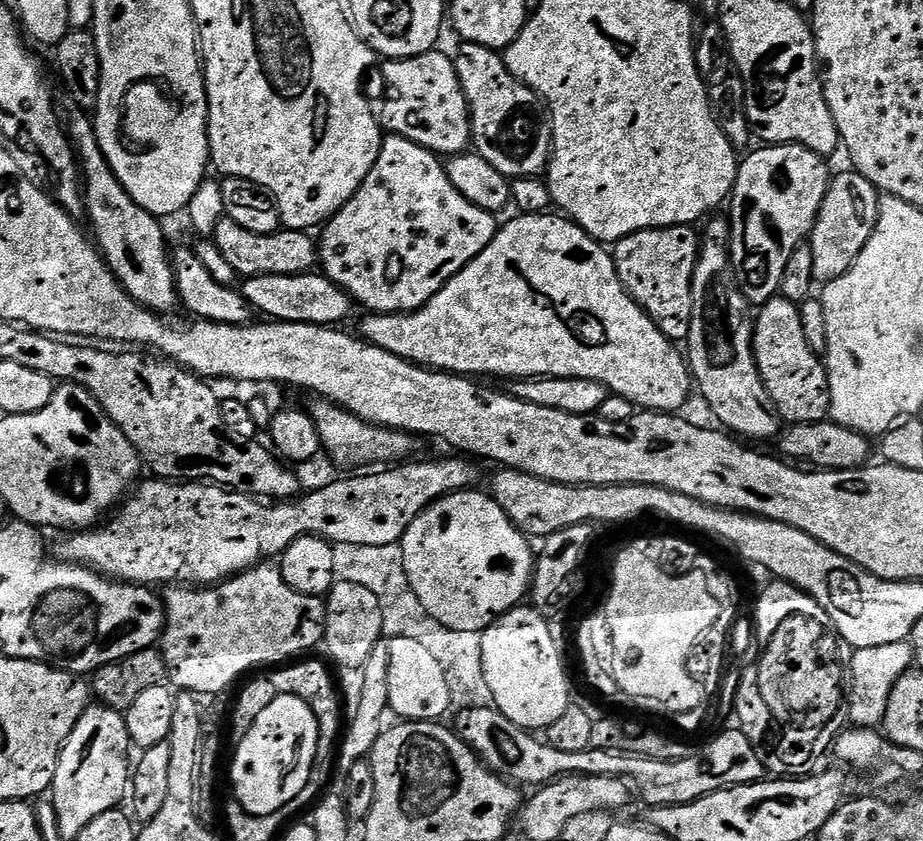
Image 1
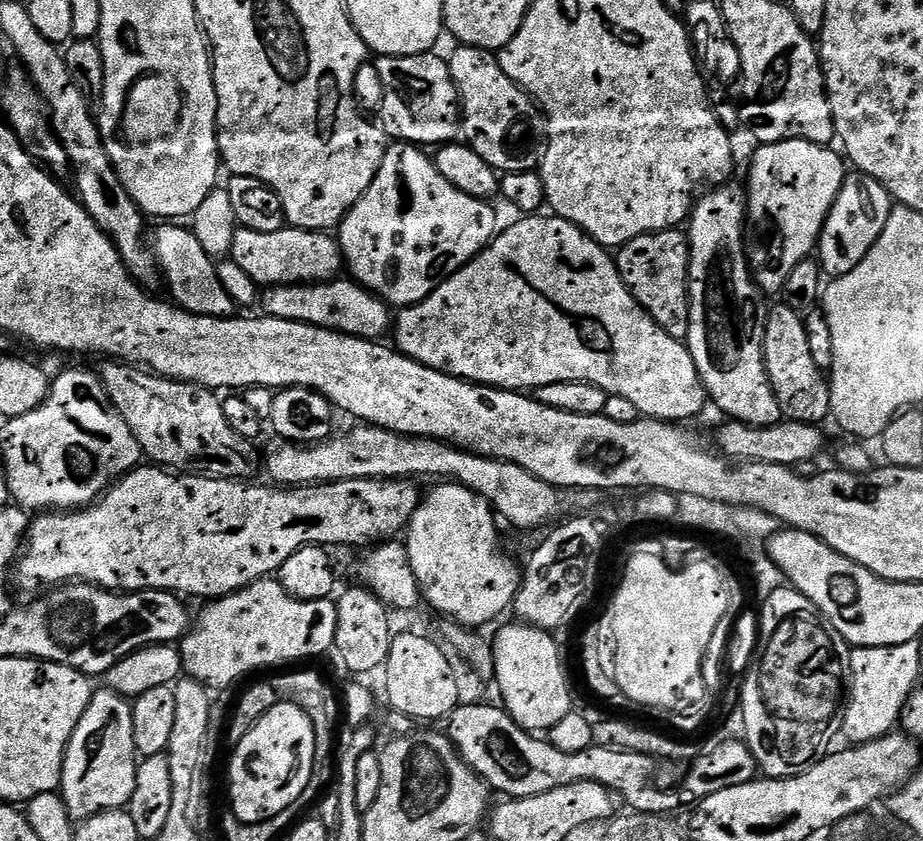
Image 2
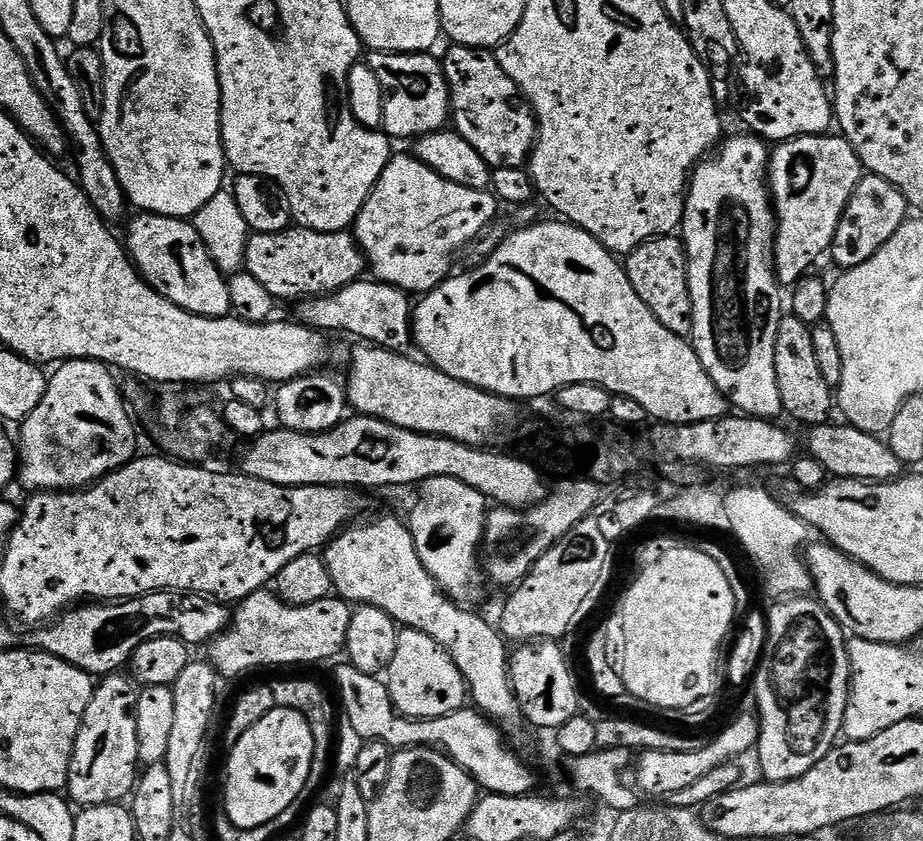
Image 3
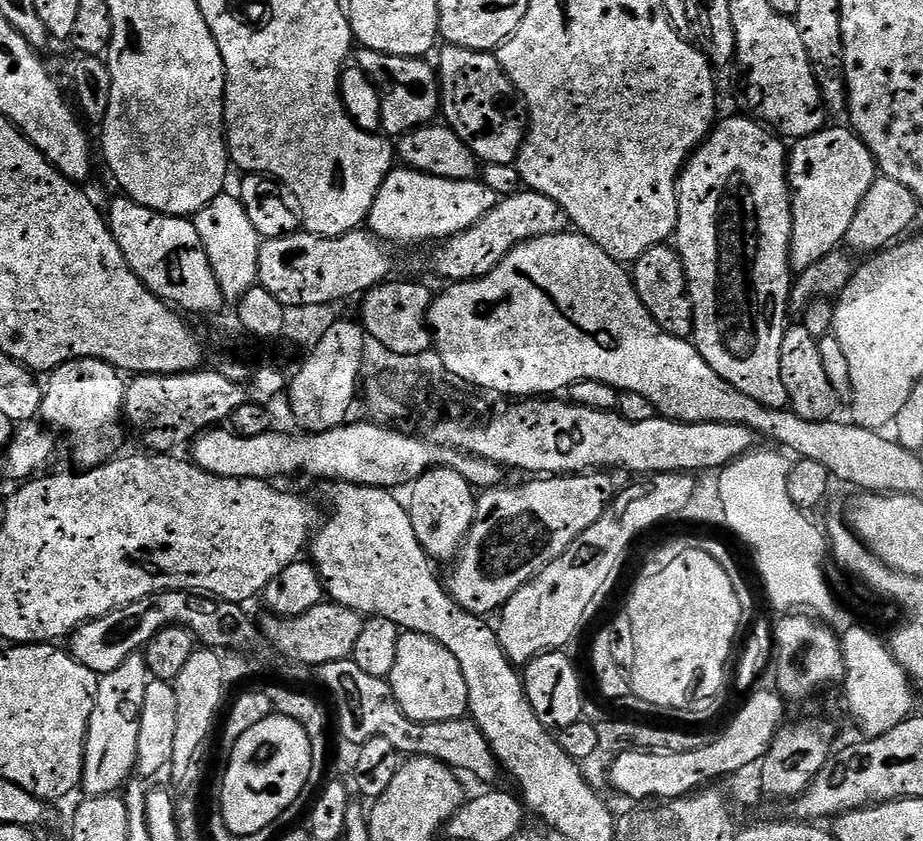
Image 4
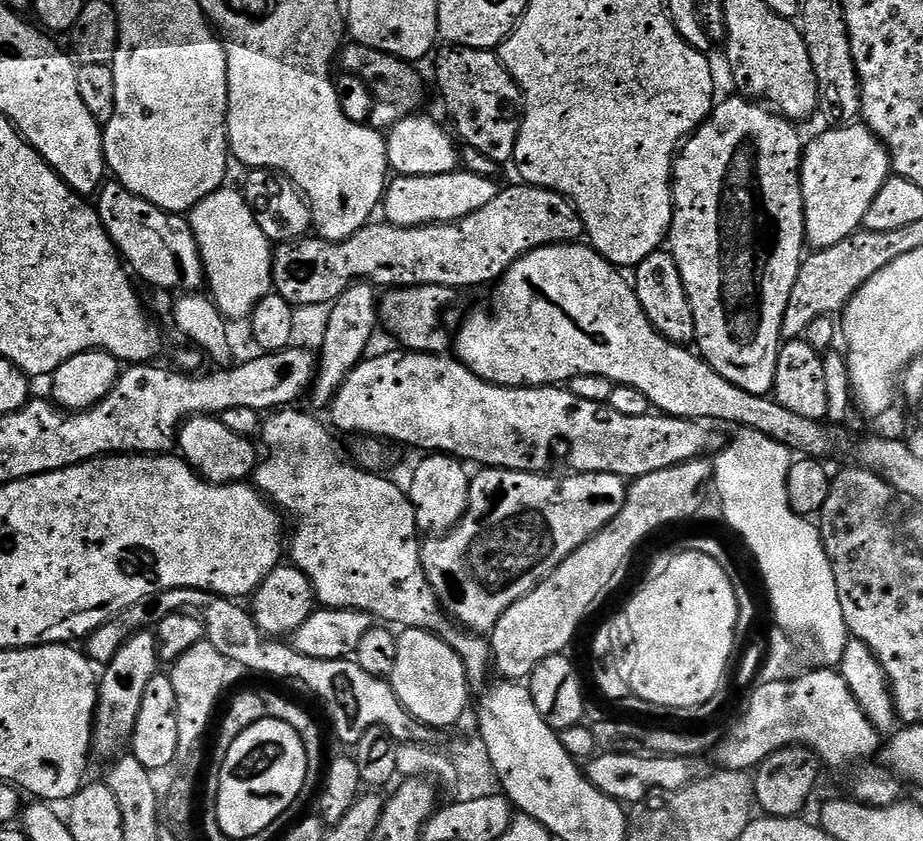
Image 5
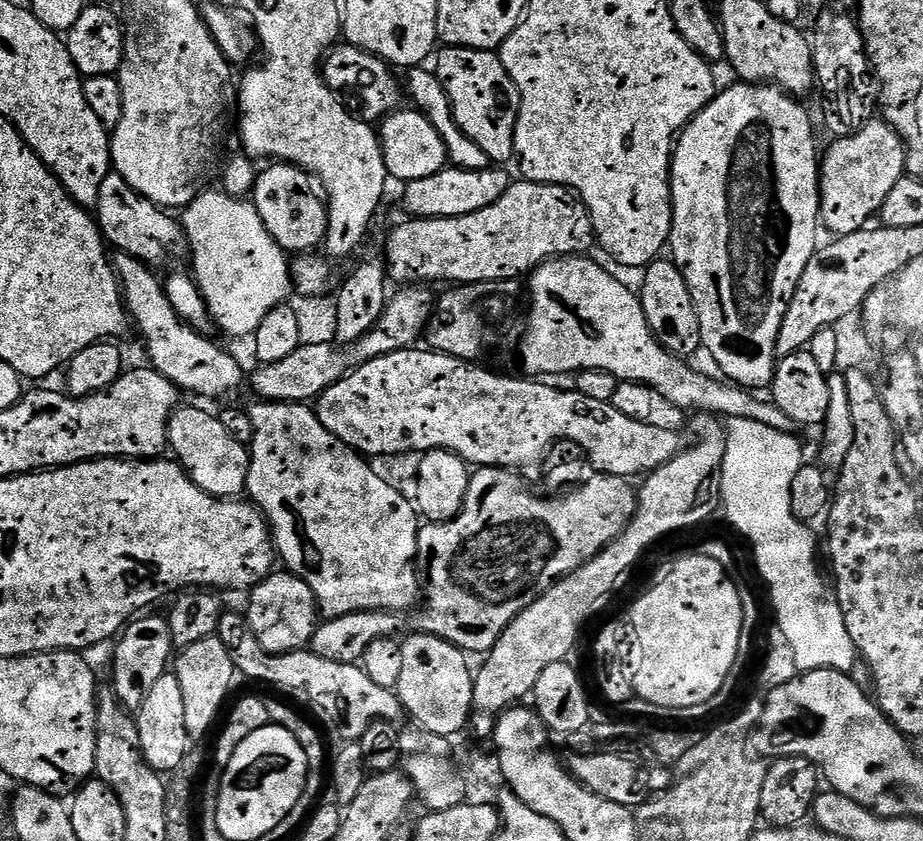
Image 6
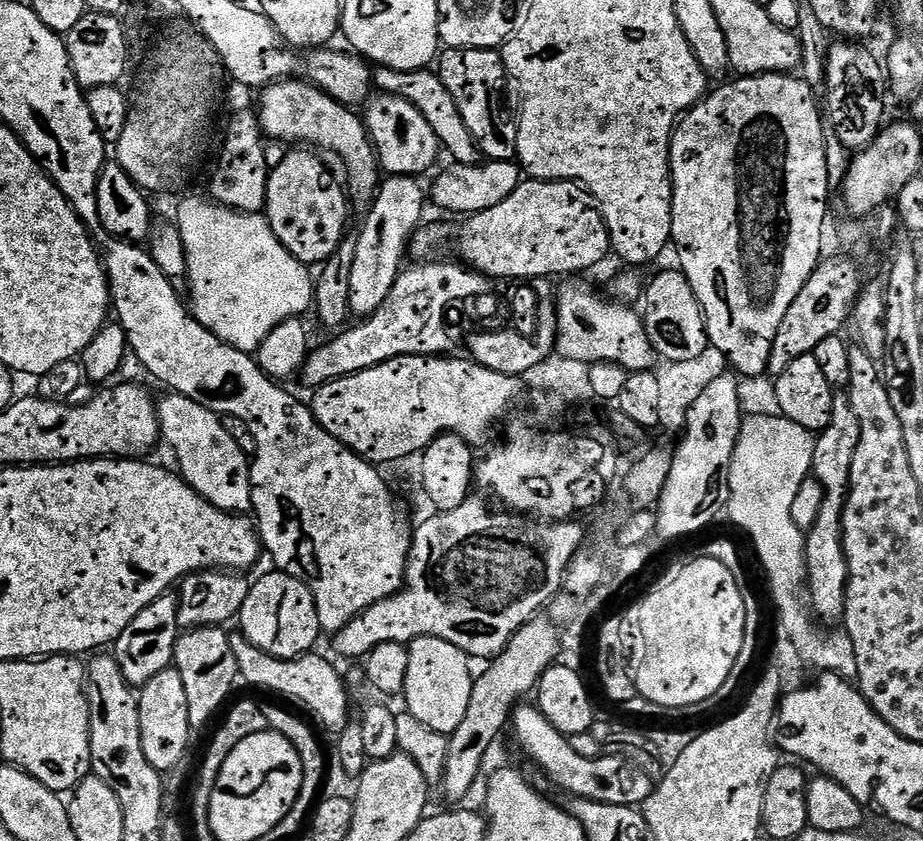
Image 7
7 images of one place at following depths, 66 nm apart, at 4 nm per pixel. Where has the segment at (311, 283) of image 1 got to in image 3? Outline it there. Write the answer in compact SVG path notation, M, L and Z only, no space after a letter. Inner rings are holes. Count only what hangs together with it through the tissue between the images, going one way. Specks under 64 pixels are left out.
M361 278L350 286L340 288L329 296L317 296L299 305L301 321L325 334L345 332L357 336L368 346L386 348L389 352L403 353L407 344L413 343L412 309L409 293L389 284L382 284L375 278Z

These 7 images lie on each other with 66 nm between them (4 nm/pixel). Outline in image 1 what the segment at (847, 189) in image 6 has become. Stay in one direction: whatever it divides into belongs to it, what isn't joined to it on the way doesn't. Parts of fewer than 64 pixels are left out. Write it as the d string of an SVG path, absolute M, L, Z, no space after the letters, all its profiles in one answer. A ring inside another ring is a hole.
M769 144L760 146L757 152L749 151L748 157L739 161L736 170L736 184L732 187L730 205L730 235L728 237L728 255L732 257L732 271L736 274L736 283L744 292L749 304L759 306L771 300L780 291L782 274L786 274L786 262L811 237L818 210L828 193L830 183L829 161L811 152L801 144Z

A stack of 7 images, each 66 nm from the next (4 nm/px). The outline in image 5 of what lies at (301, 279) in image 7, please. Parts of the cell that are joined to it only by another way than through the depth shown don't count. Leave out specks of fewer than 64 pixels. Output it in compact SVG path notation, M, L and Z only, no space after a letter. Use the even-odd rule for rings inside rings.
M223 186L198 202L190 211L190 223L204 263L206 288L221 314L229 321L244 320L273 291L273 241L262 234L243 191Z

